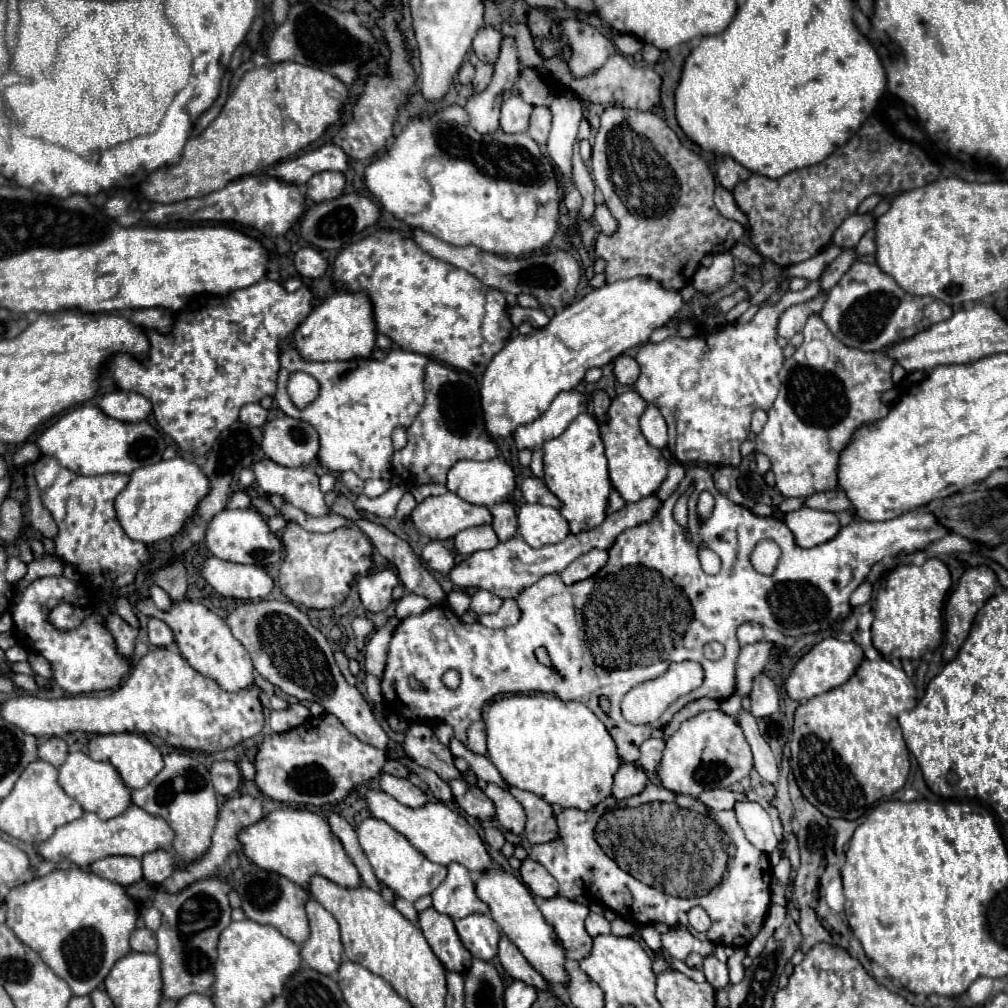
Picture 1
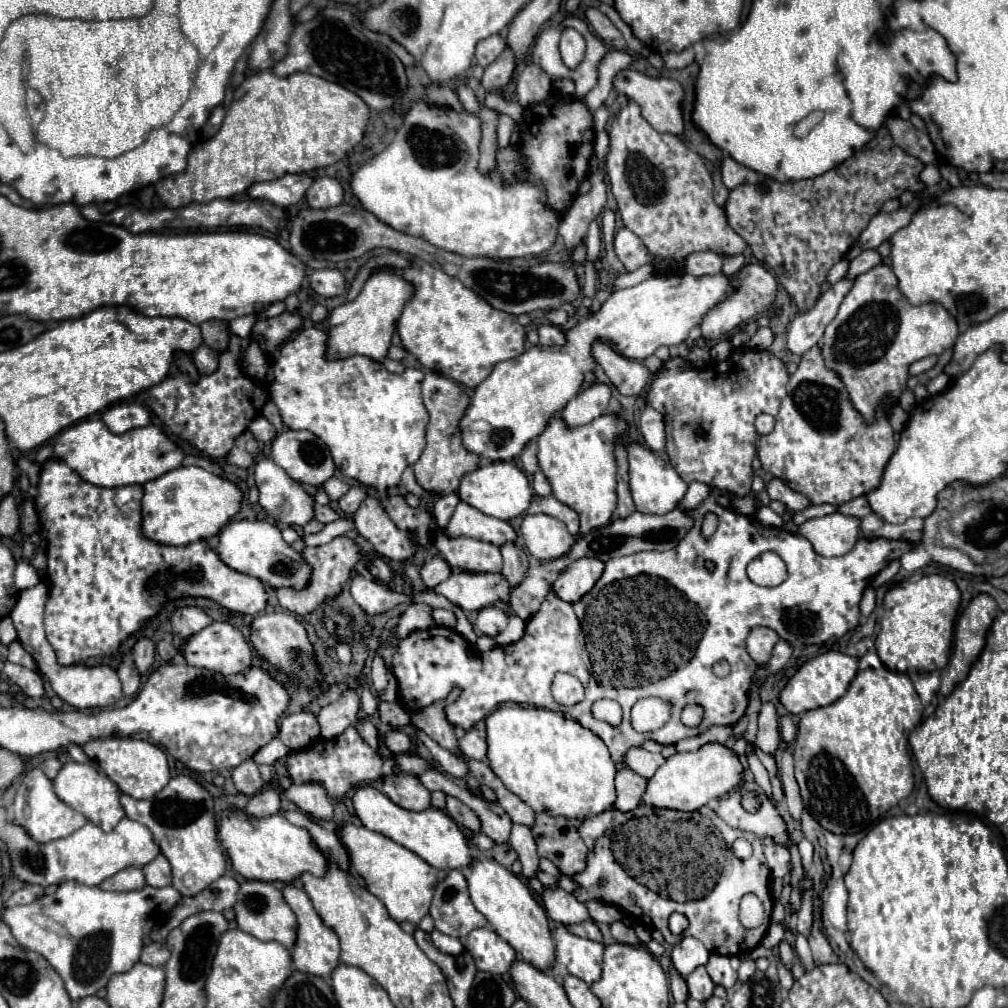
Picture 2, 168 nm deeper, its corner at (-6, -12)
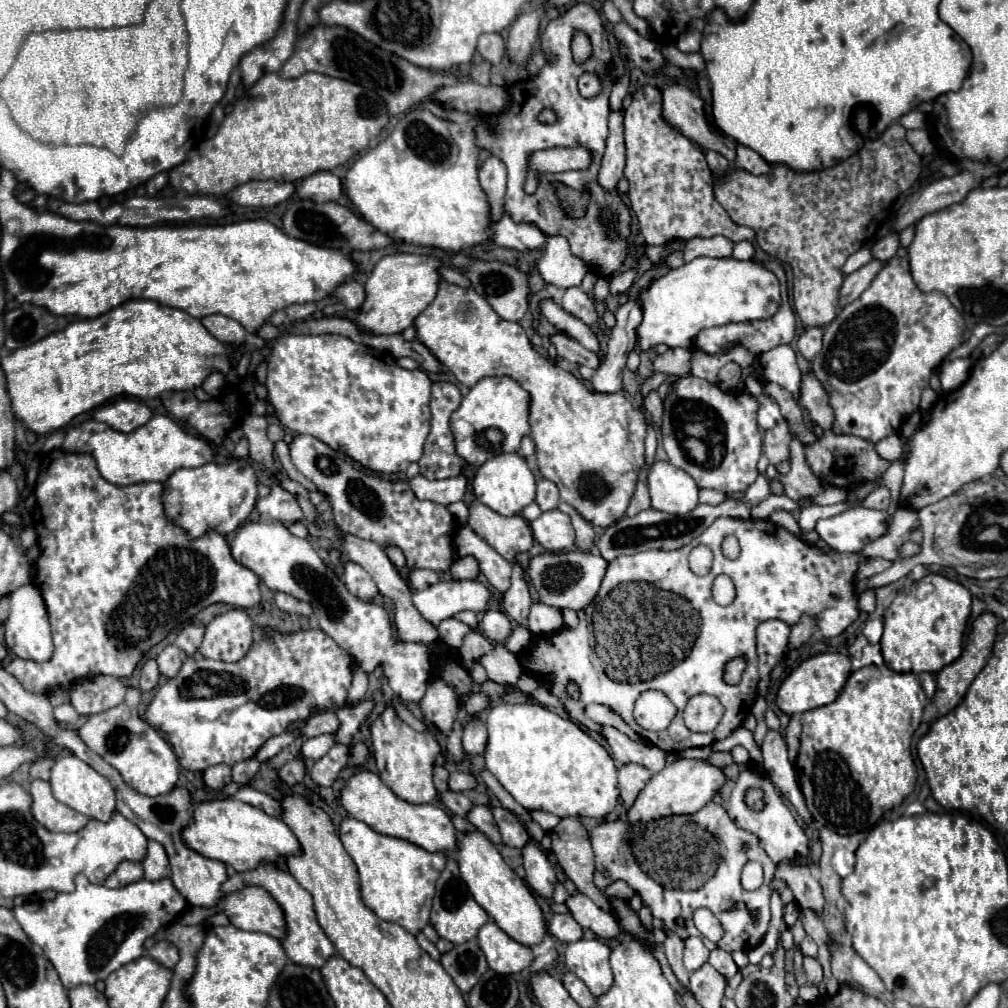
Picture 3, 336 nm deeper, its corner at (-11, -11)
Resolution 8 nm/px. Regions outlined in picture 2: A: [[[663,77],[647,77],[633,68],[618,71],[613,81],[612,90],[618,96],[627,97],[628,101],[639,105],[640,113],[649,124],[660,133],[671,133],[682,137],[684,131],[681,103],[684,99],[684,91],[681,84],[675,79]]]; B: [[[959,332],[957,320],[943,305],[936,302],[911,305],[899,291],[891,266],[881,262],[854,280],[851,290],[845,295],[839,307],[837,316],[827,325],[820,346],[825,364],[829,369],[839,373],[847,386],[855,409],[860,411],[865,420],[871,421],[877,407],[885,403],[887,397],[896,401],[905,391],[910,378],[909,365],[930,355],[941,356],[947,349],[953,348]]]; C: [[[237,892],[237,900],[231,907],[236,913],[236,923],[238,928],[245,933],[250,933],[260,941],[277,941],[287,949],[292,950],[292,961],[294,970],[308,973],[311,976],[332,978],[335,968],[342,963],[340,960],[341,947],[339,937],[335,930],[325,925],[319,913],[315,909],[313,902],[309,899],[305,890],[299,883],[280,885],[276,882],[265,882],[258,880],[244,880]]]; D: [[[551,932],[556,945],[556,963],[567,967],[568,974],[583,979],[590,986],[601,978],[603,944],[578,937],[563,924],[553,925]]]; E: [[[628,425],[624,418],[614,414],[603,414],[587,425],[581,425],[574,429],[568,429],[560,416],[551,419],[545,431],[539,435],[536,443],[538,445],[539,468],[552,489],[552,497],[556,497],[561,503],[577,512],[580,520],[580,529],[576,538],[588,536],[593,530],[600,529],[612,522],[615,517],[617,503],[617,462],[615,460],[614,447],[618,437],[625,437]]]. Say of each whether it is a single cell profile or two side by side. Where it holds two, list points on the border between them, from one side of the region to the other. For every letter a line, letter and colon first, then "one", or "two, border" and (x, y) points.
A: one
B: one
C: two, border (282, 887), (282, 896), (294, 912), (297, 921), (296, 940), (292, 949)
D: one
E: one

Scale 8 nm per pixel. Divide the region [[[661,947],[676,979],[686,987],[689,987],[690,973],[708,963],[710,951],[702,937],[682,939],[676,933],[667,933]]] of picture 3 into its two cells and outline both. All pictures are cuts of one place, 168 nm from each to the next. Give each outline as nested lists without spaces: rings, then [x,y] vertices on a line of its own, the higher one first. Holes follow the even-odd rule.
[[[667,933],[667,938],[661,945],[663,952],[670,963],[670,967],[676,979],[682,985],[689,987],[690,973],[683,963],[683,951],[685,948],[685,939],[680,938],[676,933]]]
[[[690,936],[685,939],[685,948],[683,951],[683,963],[689,973],[698,970],[702,965],[708,963],[710,951],[705,945],[704,938]]]

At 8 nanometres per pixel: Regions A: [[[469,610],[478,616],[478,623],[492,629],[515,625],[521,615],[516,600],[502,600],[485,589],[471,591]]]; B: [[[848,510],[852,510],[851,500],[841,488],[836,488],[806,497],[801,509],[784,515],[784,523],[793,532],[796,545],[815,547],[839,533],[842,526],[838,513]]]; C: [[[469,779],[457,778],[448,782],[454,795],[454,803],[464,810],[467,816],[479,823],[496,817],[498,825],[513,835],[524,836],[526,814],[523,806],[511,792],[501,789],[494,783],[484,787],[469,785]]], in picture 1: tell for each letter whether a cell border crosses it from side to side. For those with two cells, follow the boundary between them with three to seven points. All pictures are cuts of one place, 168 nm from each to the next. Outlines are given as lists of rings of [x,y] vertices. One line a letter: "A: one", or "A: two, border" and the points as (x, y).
A: two, border (503, 600), (495, 612), (478, 616)
B: two, border (804, 506), (828, 510), (837, 514)
C: two, border (483, 787), (483, 791), (493, 804), (495, 816)

